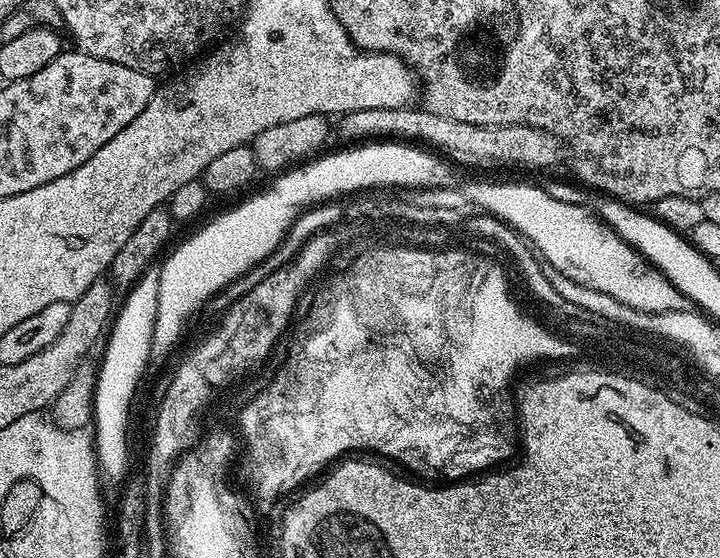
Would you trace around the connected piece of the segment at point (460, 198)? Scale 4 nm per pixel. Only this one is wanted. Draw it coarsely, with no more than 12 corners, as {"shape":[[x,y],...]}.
{"shape":[[532,184],[402,190],[404,206],[496,217],[578,286],[640,304],[631,245]]}

